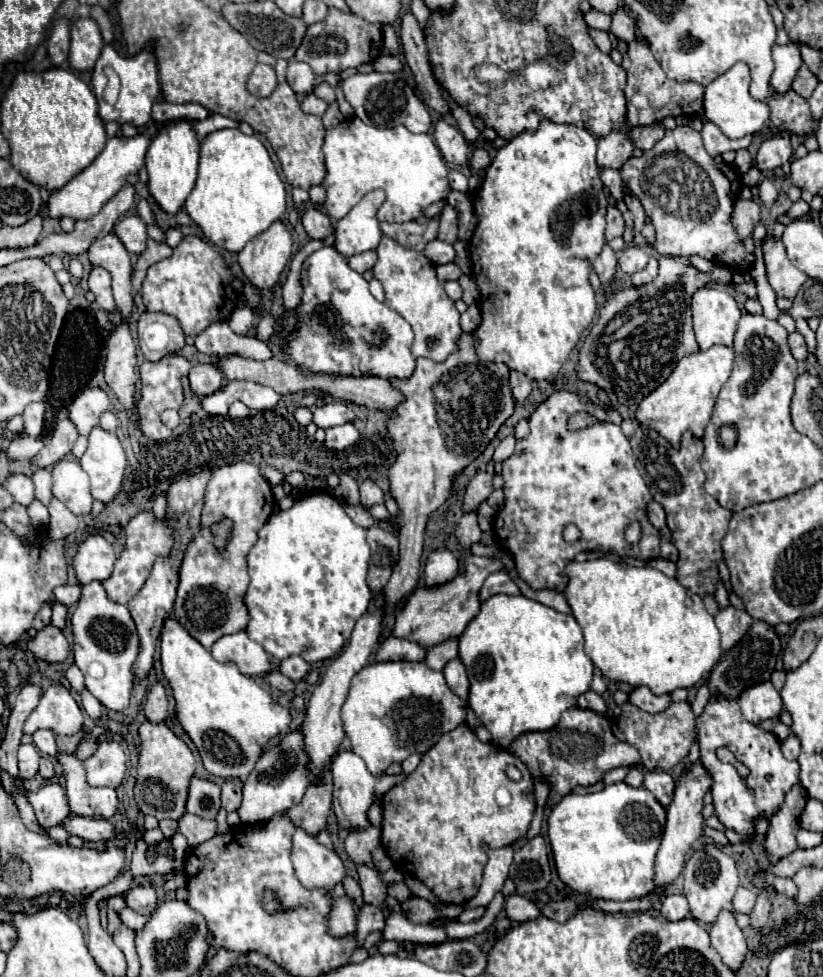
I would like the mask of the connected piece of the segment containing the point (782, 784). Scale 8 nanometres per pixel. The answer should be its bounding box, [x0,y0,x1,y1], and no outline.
[696,696,800,834]

